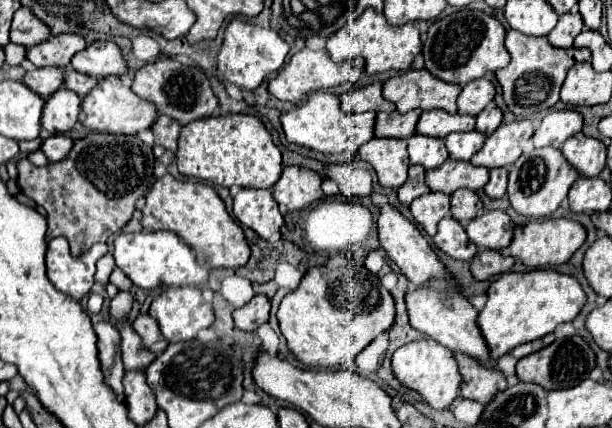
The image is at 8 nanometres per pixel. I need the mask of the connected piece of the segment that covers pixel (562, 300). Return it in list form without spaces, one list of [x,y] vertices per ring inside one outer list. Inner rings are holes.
[[[530,270],[530,272],[506,272],[500,274],[486,292],[486,306],[478,314],[480,334],[492,352],[492,358],[500,358],[520,344],[542,338],[558,324],[572,322],[586,302],[586,294],[574,276],[558,274],[556,270]]]

